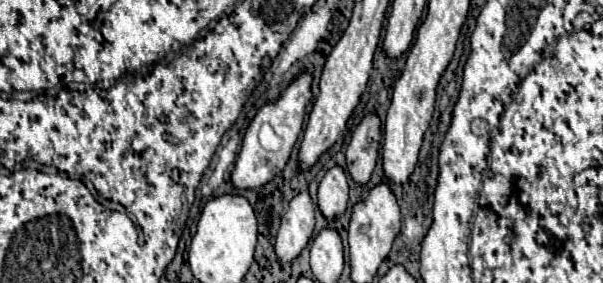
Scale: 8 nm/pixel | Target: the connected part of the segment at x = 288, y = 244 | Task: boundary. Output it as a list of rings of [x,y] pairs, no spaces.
[[[300,193],[290,201],[276,235],[276,259],[282,267],[290,267],[306,249],[314,233],[314,205],[308,193]]]

